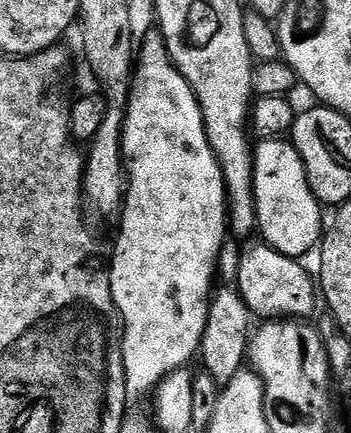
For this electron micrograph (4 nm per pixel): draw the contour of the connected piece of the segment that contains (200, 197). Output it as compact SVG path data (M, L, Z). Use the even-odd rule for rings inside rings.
M152 32L144 38L144 43L139 43L138 46L138 57L134 62L134 73L132 75L132 91L128 93L128 111L124 117L124 169L126 171L126 193L122 203L122 209L119 211L118 217L120 217L120 235L116 238L116 251L113 252L112 258L110 254L110 269L108 275L110 276L110 288L114 292L114 304L120 309L120 317L122 319L122 329L124 332L124 371L126 372L126 388L128 389L128 405L129 407L135 408L140 401L144 398L144 393L147 390L155 391L157 387L164 382L164 380L170 374L175 374L177 370L187 367L189 365L188 361L193 357L197 357L200 341L204 338L204 333L206 332L206 326L208 324L208 307L210 305L210 299L214 293L214 285L212 286L212 277L216 274L216 261L220 258L220 249L224 246L224 233L227 235L229 233L230 227L228 224L228 194L224 191L224 177L220 171L220 165L218 160L214 156L214 152L210 148L208 143L208 137L204 131L204 121L202 120L202 112L200 111L200 105L198 100L194 96L194 92L190 88L190 84L184 77L180 75L180 69L174 65L172 58L168 54L168 45L164 42L163 36L159 32Z

